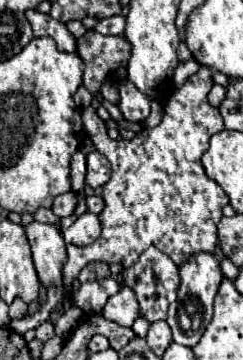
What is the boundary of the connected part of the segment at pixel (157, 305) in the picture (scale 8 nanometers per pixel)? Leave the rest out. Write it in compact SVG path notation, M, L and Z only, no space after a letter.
M149 246L131 268L123 270L123 280L127 286L135 290L141 316L145 316L149 322L167 318L167 306L177 298L177 290L179 290L179 266L167 254L163 254L155 246Z

